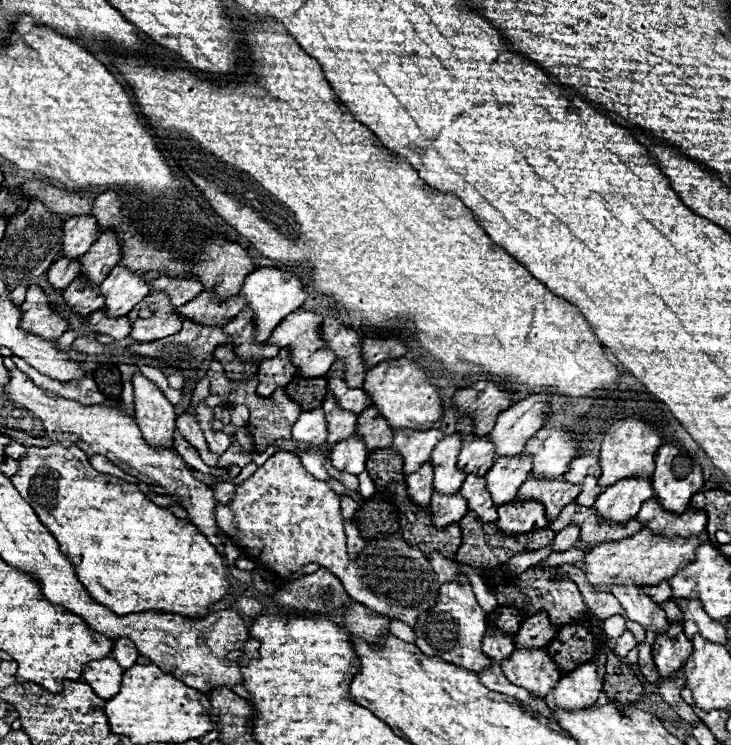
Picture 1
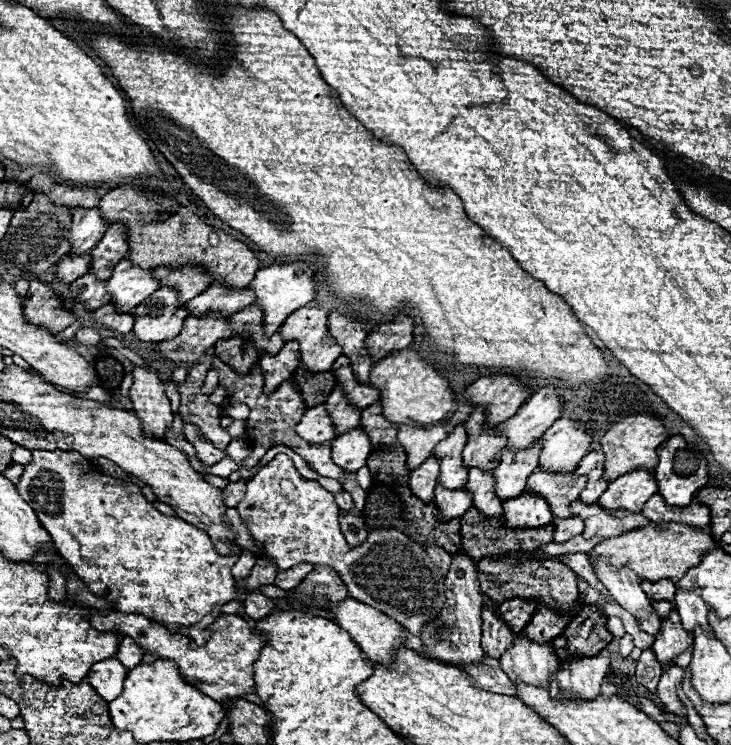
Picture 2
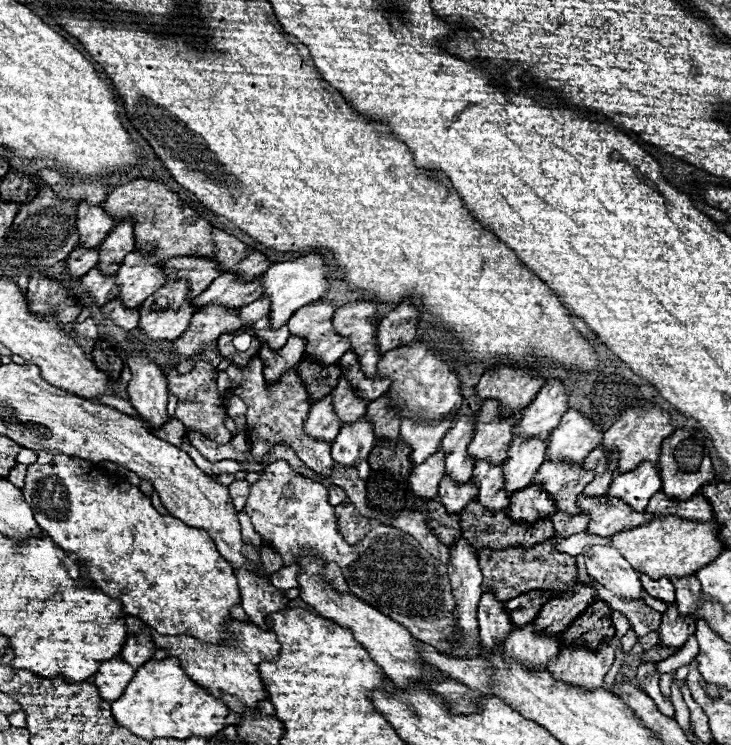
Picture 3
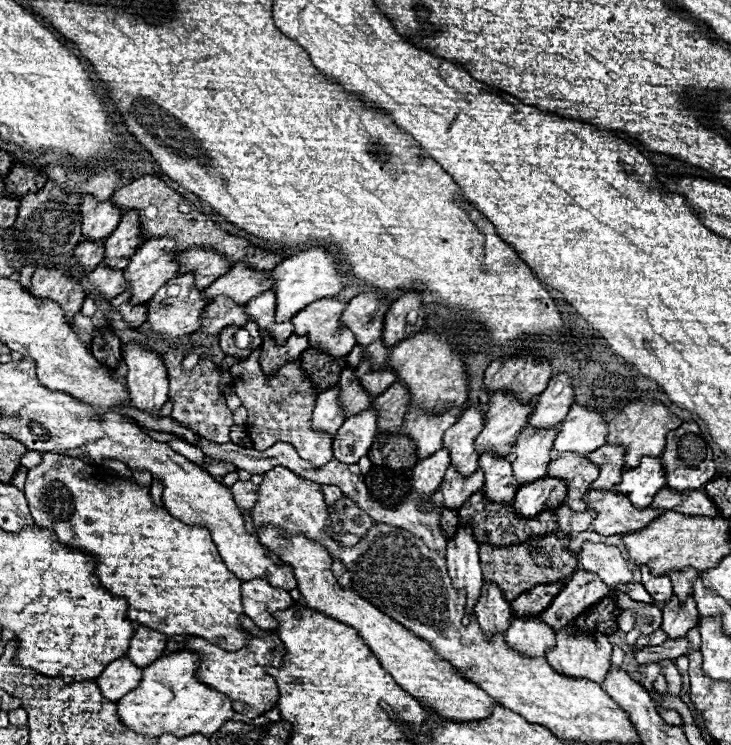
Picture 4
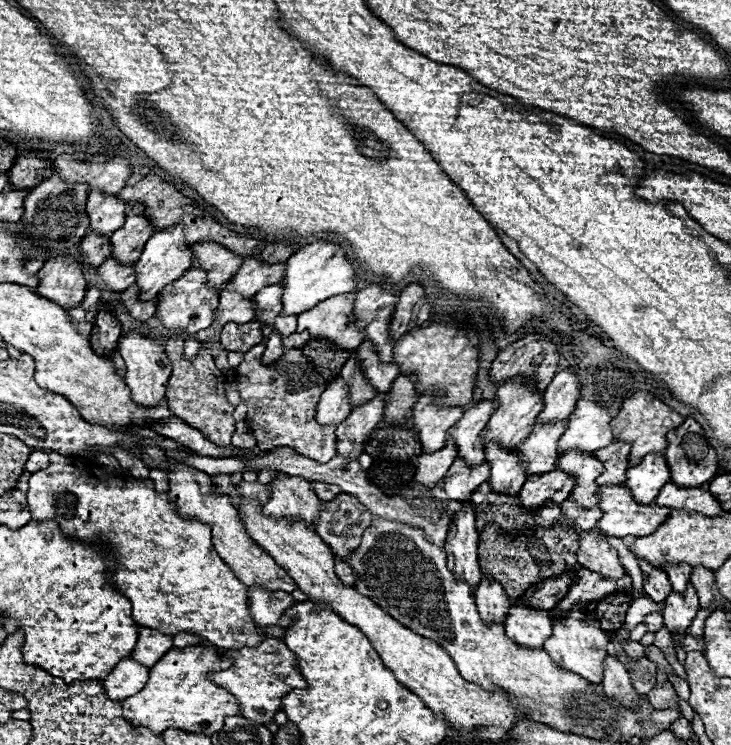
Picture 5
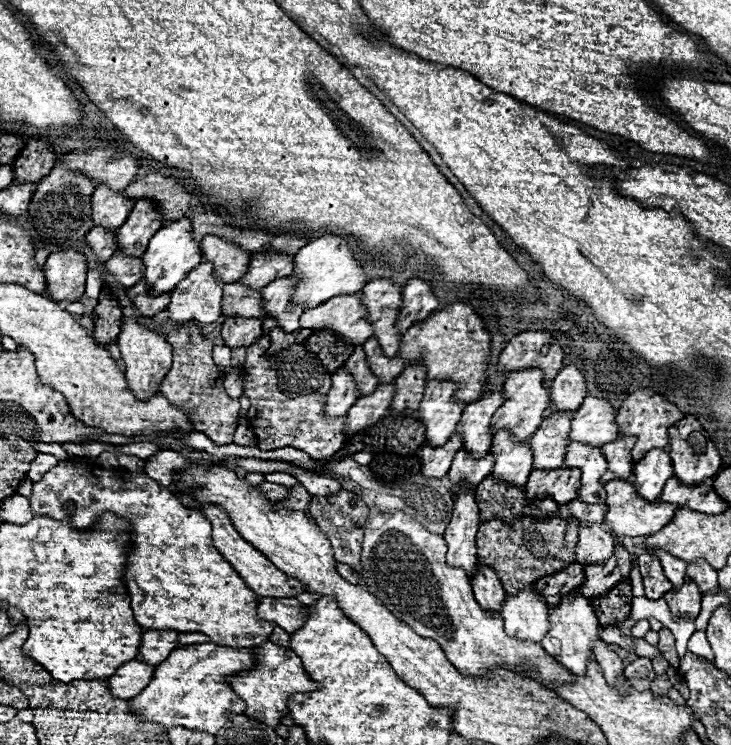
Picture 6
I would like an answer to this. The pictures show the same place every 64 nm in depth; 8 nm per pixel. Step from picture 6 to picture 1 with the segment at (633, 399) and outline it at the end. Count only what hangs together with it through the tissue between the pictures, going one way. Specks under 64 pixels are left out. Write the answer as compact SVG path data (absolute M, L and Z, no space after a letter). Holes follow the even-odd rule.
M626 418L626 420L618 420L610 426L610 430L606 432L604 440L602 440L602 450L600 450L600 468L602 468L602 476L598 480L600 488L606 490L608 486L612 486L616 480L628 478L628 476L636 476L636 474L652 474L654 472L654 460L656 460L656 452L662 446L662 438L656 432L654 426L646 424L640 418Z

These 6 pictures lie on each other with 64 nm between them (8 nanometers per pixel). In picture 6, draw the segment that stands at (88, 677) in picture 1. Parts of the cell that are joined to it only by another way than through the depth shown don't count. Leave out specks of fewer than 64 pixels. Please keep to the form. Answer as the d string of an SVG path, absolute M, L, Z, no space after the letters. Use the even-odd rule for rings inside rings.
M132 660L132 662L120 666L116 670L116 674L108 678L112 694L122 700L138 696L148 686L148 680L152 680L154 670L156 668L152 664L146 664L142 660Z

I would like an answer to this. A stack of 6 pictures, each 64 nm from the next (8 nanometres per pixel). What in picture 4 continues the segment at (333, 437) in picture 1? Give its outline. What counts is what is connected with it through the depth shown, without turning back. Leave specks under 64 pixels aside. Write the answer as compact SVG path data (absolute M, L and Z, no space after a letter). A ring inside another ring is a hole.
M346 366L340 374L340 402L344 406L346 416L354 416L362 410L366 410L372 404L374 396L370 396L362 386L360 380L356 380L354 368Z

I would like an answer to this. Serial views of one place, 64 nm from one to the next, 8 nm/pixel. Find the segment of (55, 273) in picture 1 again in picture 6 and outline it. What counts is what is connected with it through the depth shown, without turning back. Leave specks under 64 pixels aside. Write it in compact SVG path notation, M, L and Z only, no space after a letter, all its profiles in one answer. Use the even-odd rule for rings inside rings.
M94 226L88 236L86 242L92 246L94 254L98 256L98 262L106 262L114 256L114 252L118 250L118 242L116 242L116 234L114 230L106 230L100 226Z

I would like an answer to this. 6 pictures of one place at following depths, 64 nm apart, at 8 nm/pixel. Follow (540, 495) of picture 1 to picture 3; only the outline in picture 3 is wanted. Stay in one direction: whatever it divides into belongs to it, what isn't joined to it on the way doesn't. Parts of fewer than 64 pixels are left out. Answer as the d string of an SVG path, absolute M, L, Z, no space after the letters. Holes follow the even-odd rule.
M546 460L536 474L534 484L542 484L544 490L554 498L556 508L576 516L580 508L576 504L584 486L594 480L594 472L582 468L582 464L552 464Z

